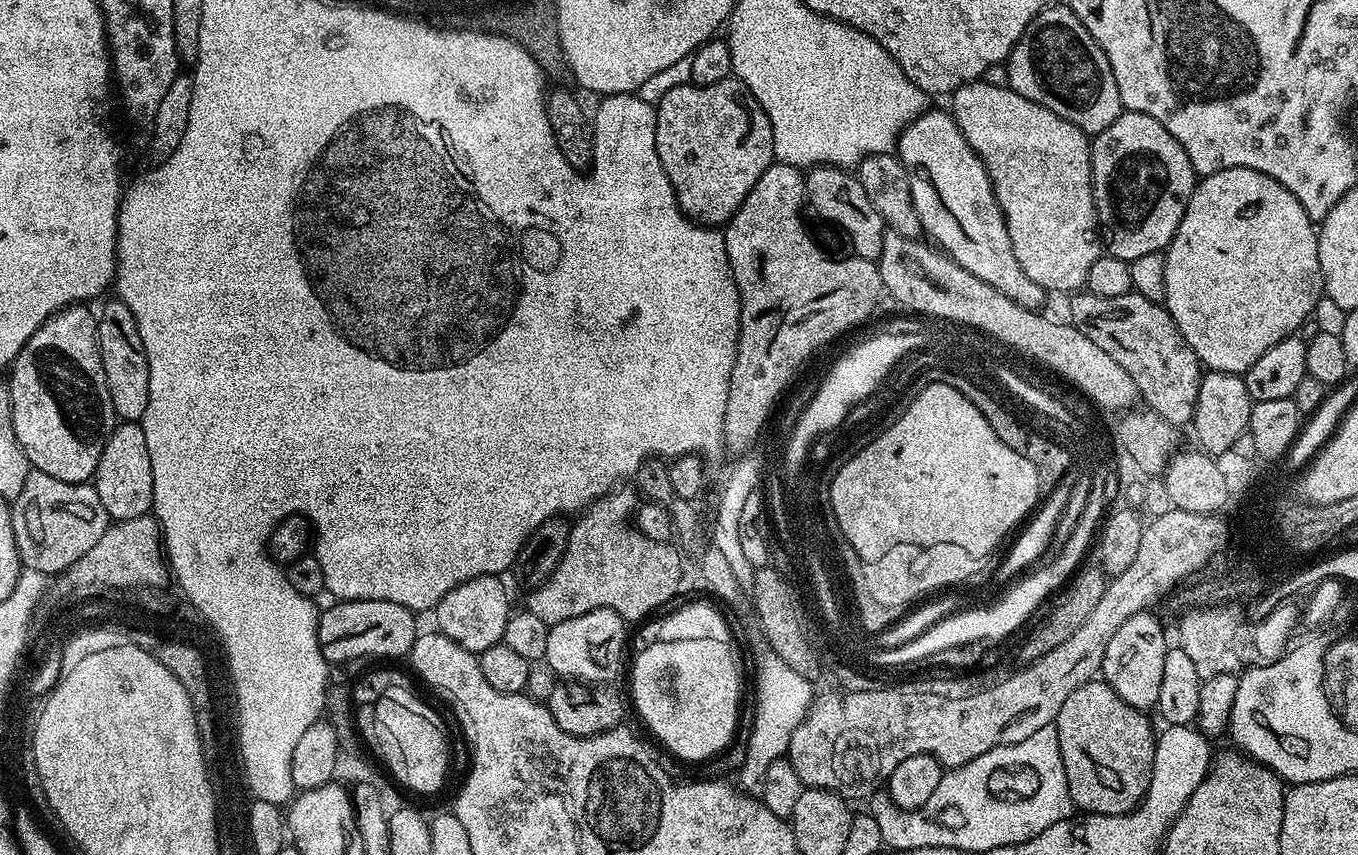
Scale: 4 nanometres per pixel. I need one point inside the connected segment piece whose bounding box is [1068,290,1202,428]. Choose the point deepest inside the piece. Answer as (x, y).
(1140, 335)

